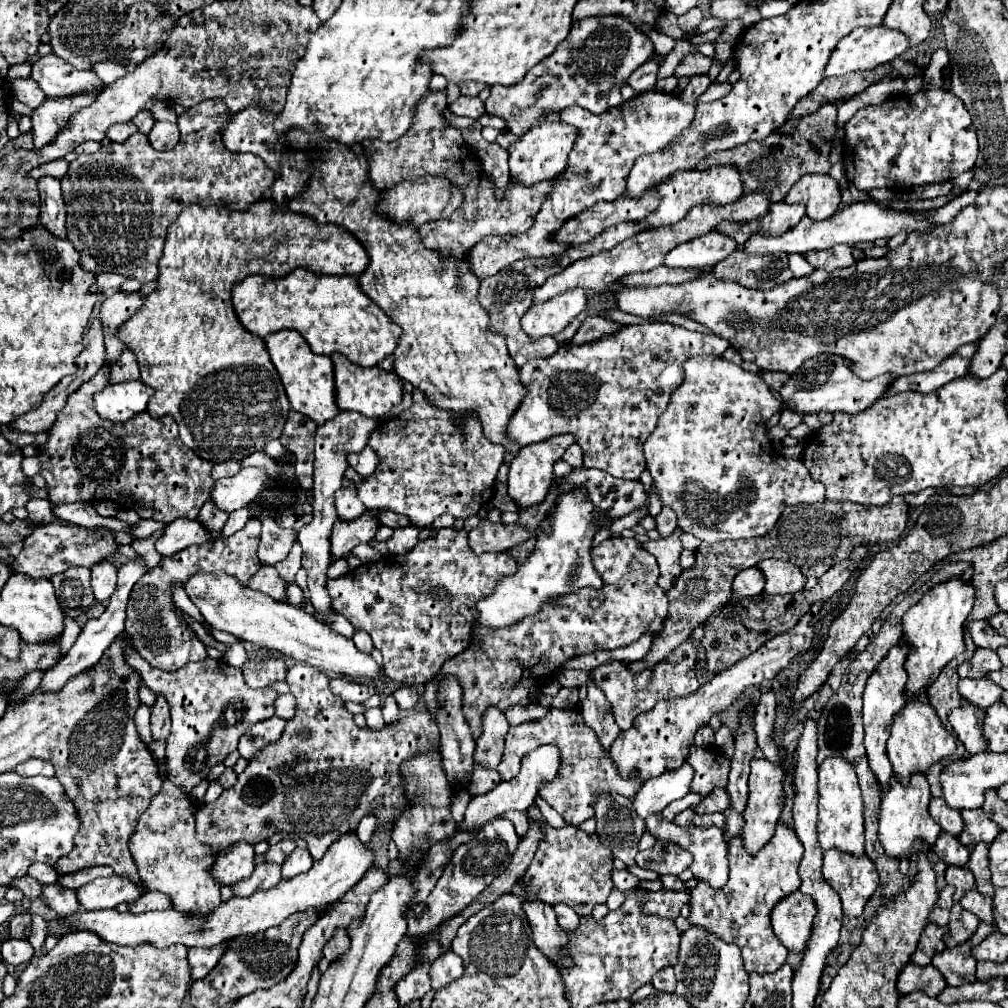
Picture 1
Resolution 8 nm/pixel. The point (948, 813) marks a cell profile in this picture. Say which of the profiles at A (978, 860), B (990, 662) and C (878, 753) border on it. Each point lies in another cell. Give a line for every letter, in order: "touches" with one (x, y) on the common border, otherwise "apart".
A: apart
B: apart
C: apart

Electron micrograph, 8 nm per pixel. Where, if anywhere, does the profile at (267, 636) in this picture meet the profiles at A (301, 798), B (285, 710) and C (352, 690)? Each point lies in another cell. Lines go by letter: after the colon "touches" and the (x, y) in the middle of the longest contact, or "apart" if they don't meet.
A: touches (313, 667)
B: apart
C: touches (341, 677)

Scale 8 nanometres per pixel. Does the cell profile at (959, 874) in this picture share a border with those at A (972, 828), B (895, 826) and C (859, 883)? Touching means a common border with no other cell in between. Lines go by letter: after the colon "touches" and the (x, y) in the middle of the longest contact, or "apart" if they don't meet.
A: apart
B: apart
C: apart

